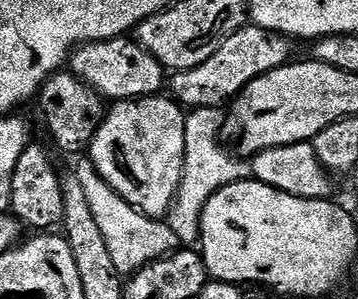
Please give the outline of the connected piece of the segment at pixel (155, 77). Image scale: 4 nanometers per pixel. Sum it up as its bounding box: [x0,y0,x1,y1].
[69,37,165,101]

